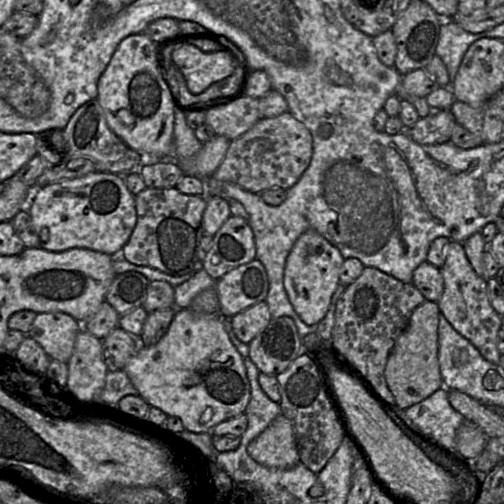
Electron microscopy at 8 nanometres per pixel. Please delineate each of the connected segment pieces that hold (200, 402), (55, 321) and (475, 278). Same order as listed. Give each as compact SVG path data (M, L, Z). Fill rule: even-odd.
M189 308L176 309L176 313L169 325L167 332L158 341L158 343L148 347L140 345L138 350L127 361L123 368L123 371L127 374L131 383L139 392L140 397L142 397L148 403L149 406L153 406L160 409L167 416L178 417L182 421L184 429L193 433L209 432L220 422L243 414L250 401L250 383L247 378L246 368L243 360L244 358L240 355L240 353L231 343L228 334L224 330L221 317L222 315L218 314L195 313Z
M39 313L27 336L34 339L51 360L67 363L82 328L82 323L66 313Z
M450 241L444 265L440 268L444 280L444 291L438 301L440 312L453 328L468 339L491 363L500 364L502 354L498 350L498 332L502 319L491 305L487 291L487 281L480 277L469 262L463 243Z

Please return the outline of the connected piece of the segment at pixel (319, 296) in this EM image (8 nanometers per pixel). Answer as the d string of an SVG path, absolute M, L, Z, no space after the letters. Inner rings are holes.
M314 229L304 232L294 243L284 268L284 288L294 310L307 325L316 326L325 317L339 285L344 260L339 249Z

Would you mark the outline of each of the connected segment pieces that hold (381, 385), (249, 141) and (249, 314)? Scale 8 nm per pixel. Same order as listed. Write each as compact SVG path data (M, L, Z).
M364 267L361 275L345 288L336 305L330 344L353 363L392 405L395 405L395 398L385 378L388 357L412 312L424 301L425 297L412 283L401 282L377 268Z
M290 112L262 118L248 131L231 140L219 167L212 174L218 181L231 182L260 194L273 187L291 188L307 169L313 153L312 135Z
M261 301L235 314L230 320L236 337L241 342L249 344L268 325L271 319L266 301Z

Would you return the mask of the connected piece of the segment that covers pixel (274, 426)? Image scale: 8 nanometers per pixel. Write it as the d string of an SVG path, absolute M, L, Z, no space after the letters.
M278 415L247 447L248 455L268 468L290 469L300 462L292 423Z

